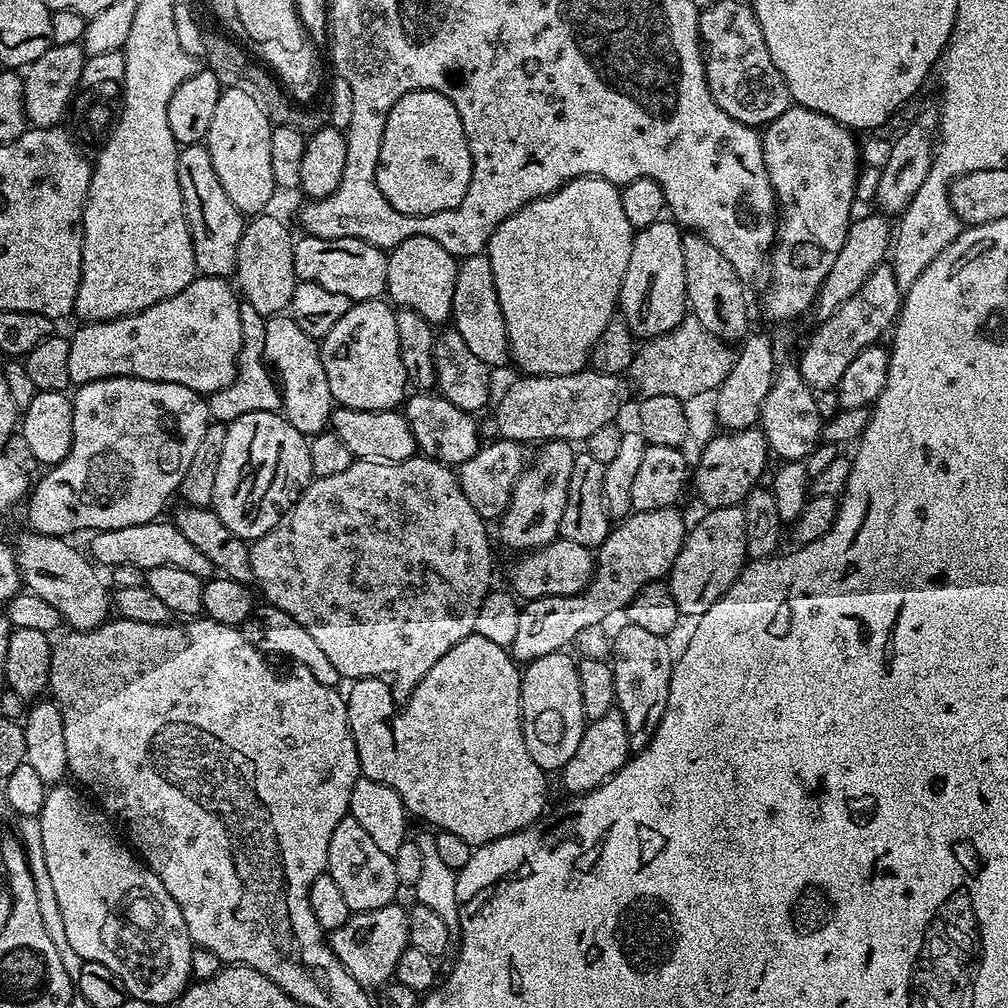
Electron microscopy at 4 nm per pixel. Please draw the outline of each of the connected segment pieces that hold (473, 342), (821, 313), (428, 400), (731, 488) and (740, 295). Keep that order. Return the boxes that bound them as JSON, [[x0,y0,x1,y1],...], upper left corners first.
[[450,255,510,370],[814,214,894,321],[402,390,482,466],[690,427,770,509],[682,234,749,342]]

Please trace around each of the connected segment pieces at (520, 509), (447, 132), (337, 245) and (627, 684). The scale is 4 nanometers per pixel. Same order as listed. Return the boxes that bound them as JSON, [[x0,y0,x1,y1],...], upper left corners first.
[[498,440,576,550],[376,91,473,216],[293,235,388,302],[610,623,674,750]]

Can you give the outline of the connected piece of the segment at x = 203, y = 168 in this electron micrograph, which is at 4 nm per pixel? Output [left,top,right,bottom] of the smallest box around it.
[176,143,245,277]

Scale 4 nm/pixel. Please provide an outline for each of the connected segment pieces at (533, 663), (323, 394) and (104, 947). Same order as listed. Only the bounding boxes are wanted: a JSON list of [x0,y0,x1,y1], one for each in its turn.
[[520,651,586,774],[265,314,334,438],[39,782,194,1006]]

